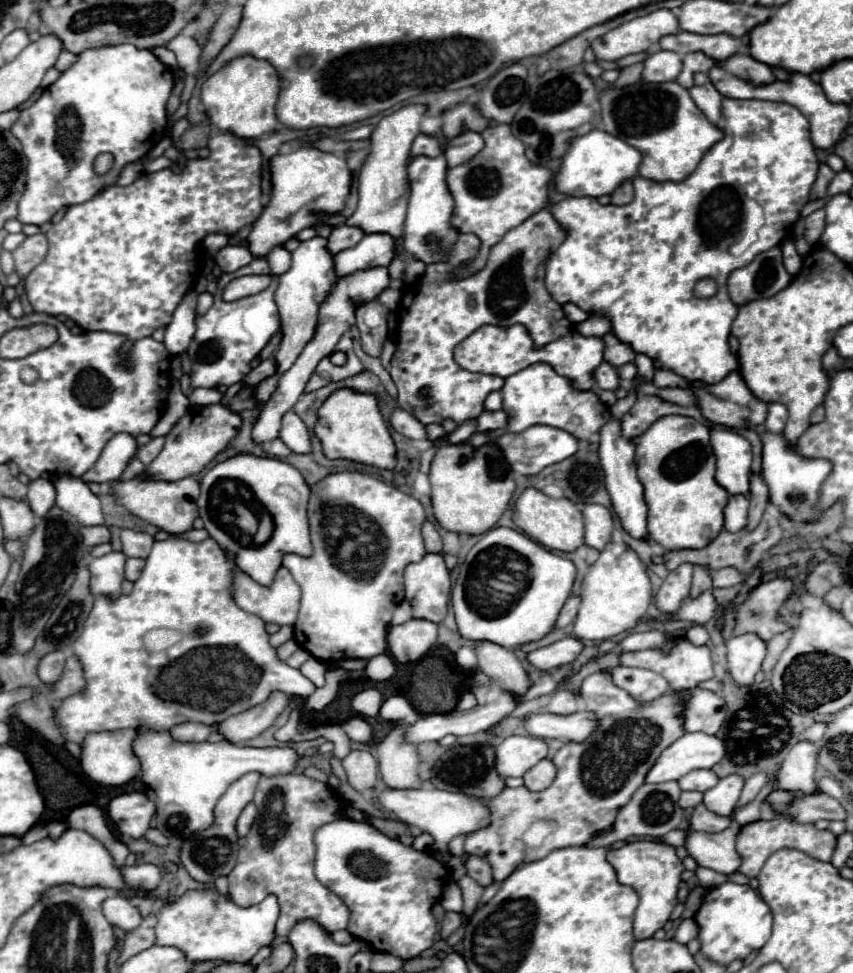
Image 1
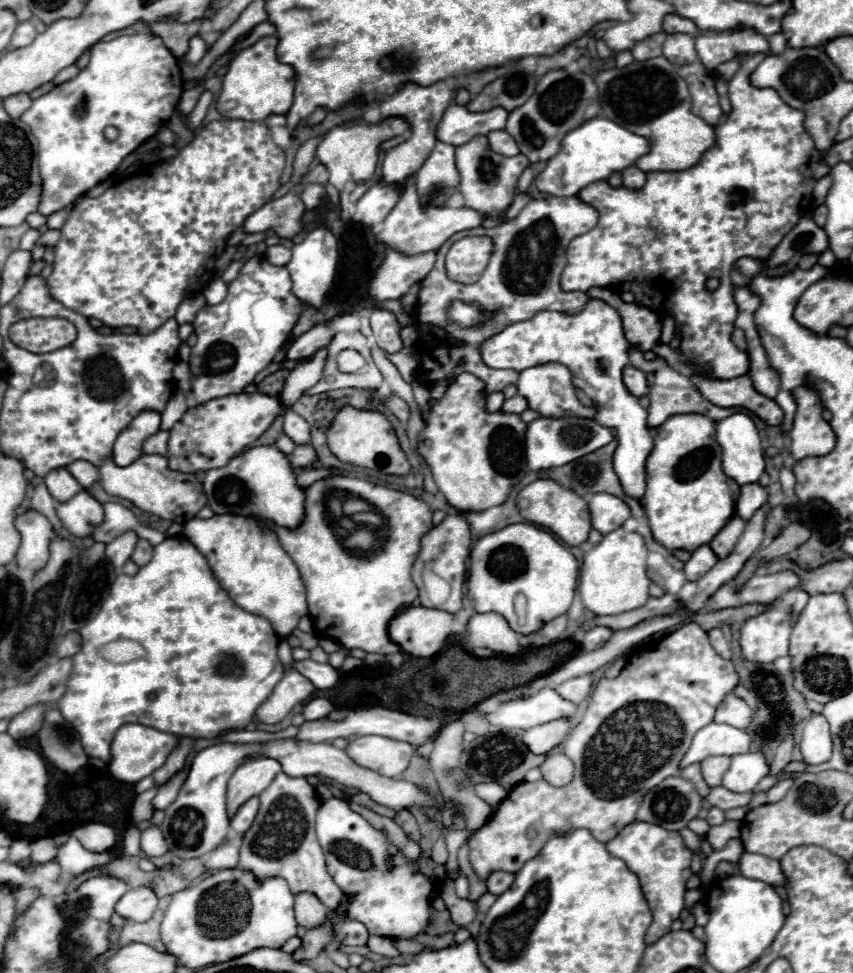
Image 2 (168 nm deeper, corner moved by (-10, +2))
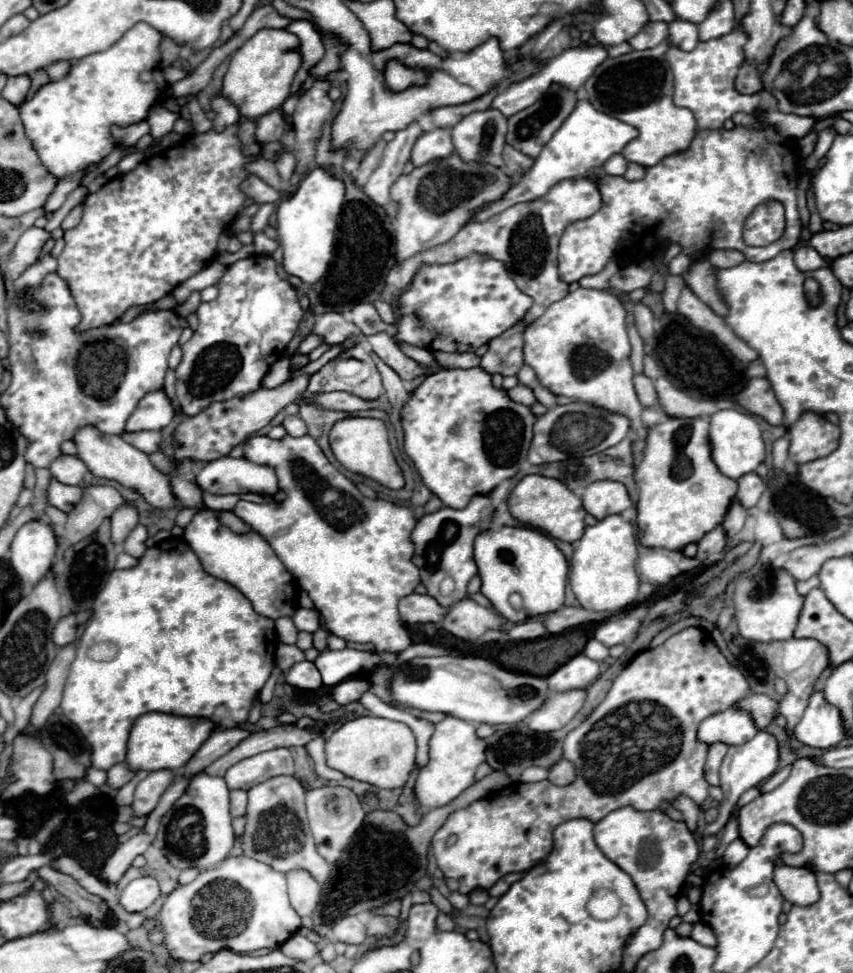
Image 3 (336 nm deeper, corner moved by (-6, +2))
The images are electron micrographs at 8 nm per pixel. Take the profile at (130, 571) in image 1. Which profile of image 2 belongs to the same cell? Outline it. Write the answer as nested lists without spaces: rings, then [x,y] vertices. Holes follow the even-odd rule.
[[[139,540],[137,546],[135,546],[135,552],[133,552],[131,560],[133,560],[137,566],[141,566],[141,564],[149,564],[151,556],[153,556],[153,546],[151,546],[147,540]]]

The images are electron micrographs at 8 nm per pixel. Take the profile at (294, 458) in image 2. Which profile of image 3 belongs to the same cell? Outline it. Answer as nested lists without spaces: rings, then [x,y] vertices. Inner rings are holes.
[[[305,434],[301,438],[283,436],[281,440],[273,440],[269,436],[251,436],[245,442],[243,456],[251,462],[265,464],[277,472],[279,490],[285,492],[281,502],[247,502],[239,500],[233,512],[251,524],[251,528],[261,534],[269,546],[275,550],[279,560],[289,568],[299,588],[309,592],[315,608],[327,630],[347,642],[373,644],[383,650],[401,652],[411,644],[411,636],[407,632],[405,622],[397,612],[399,598],[411,594],[419,584],[419,568],[413,564],[413,542],[411,530],[415,528],[415,516],[405,506],[395,506],[387,500],[369,500],[365,498],[357,486],[345,478],[321,452],[317,442]]]

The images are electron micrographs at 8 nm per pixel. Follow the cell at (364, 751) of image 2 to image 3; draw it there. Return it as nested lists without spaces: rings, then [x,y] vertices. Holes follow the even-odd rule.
[[[359,716],[341,724],[325,742],[327,766],[343,772],[349,778],[367,782],[377,788],[403,788],[415,766],[417,742],[407,724],[379,716]]]

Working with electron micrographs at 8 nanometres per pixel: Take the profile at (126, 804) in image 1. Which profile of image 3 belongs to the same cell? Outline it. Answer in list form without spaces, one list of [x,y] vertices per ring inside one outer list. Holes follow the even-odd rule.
[[[237,726],[237,728],[225,728],[225,730],[215,730],[211,738],[199,748],[199,752],[185,764],[185,776],[195,776],[199,774],[205,766],[209,766],[213,760],[219,756],[227,754],[231,748],[235,748],[239,742],[243,742],[251,732]]]

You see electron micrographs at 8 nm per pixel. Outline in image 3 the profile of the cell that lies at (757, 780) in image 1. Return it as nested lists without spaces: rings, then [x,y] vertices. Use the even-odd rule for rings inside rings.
[[[789,638],[783,642],[773,642],[765,646],[765,660],[773,668],[773,672],[787,682],[787,694],[781,698],[781,708],[779,714],[787,718],[787,734],[793,734],[795,724],[801,720],[803,710],[807,708],[807,700],[813,692],[813,686],[817,678],[829,668],[829,652],[827,648],[813,638]]]

